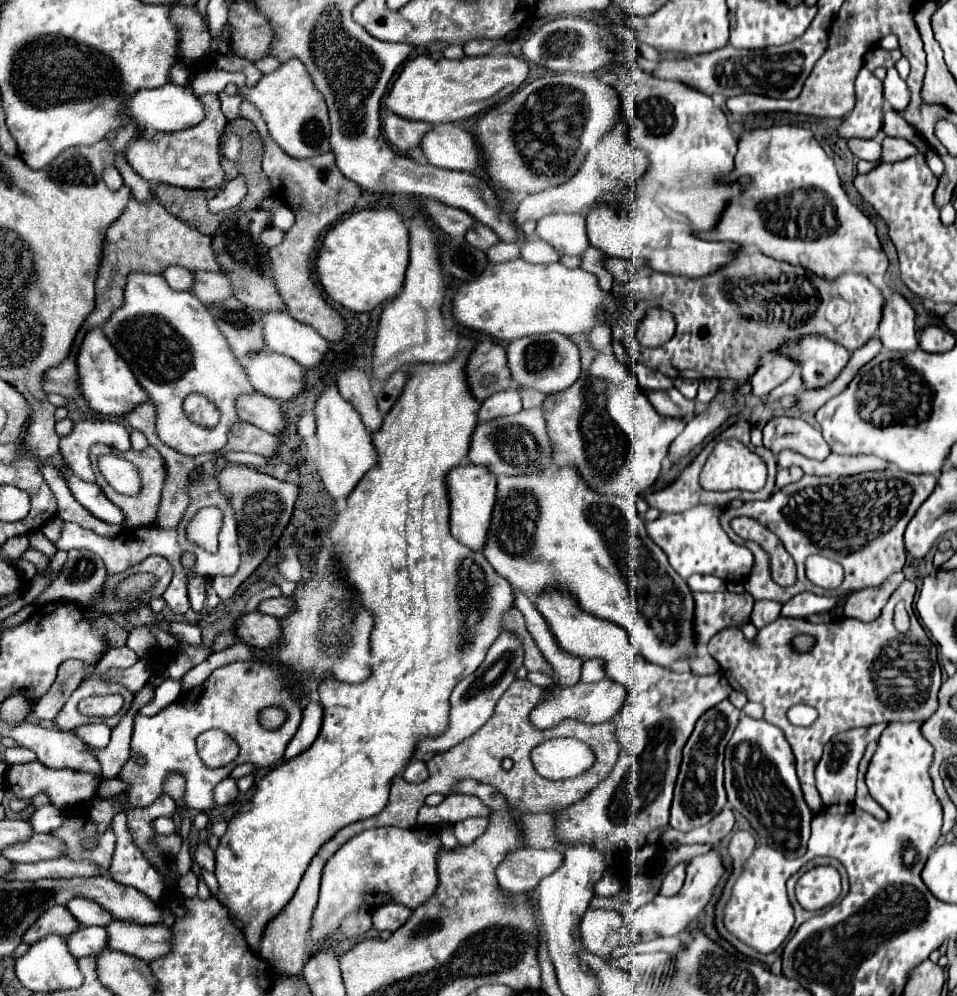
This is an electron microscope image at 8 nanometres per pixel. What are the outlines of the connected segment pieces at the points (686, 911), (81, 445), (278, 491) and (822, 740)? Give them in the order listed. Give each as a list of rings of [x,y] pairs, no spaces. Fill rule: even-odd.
[[[713,850],[709,854],[703,854],[703,856],[697,856],[697,858],[689,860],[689,864],[687,864],[687,878],[685,878],[683,888],[675,896],[671,896],[671,898],[655,896],[649,904],[641,906],[639,910],[635,910],[631,914],[625,914],[625,924],[627,926],[635,924],[635,936],[639,936],[639,934],[657,934],[657,936],[675,936],[675,934],[679,934],[681,930],[685,930],[685,926],[709,902],[711,892],[713,892],[715,884],[719,882],[721,874],[723,874],[723,866],[721,866],[719,854],[713,852]]]
[[[81,420],[81,422],[77,422],[67,436],[61,436],[59,450],[65,458],[65,462],[71,464],[73,472],[85,482],[95,482],[93,470],[87,470],[89,448],[95,442],[107,444],[119,452],[127,452],[131,448],[129,432],[119,422],[111,422],[111,420],[103,420],[103,422]]]
[[[229,466],[217,474],[223,492],[229,496],[239,522],[239,544],[241,544],[241,566],[233,576],[215,576],[213,590],[221,600],[229,600],[237,588],[253,574],[253,570],[267,558],[269,550],[277,544],[281,532],[285,530],[299,488],[289,482],[281,482],[267,474],[255,472],[247,466]]]
[[[905,580],[891,594],[891,600],[887,602],[879,620],[869,624],[851,618],[841,618],[829,624],[811,624],[805,618],[779,616],[775,622],[759,630],[757,644],[749,644],[739,630],[751,620],[755,600],[749,594],[693,594],[693,632],[697,636],[695,644],[701,646],[711,638],[711,642],[707,644],[707,652],[717,660],[723,676],[731,682],[733,672],[745,696],[751,702],[759,702],[765,706],[763,718],[783,730],[797,760],[797,776],[803,798],[813,810],[823,808],[815,788],[813,772],[817,762],[821,760],[823,746],[835,734],[851,728],[869,728],[879,722],[897,722],[901,718],[915,718],[917,722],[925,722],[937,708],[937,692],[941,686],[937,646],[927,638],[925,630],[911,610],[913,596],[915,584]],[[899,600],[907,602],[907,612],[911,612],[913,618],[907,634],[897,632],[891,620],[893,608]],[[797,634],[811,634],[817,638],[817,644],[809,654],[791,652],[789,642]],[[793,704],[809,704],[817,708],[819,718],[809,728],[791,726],[785,720],[785,712]]]

